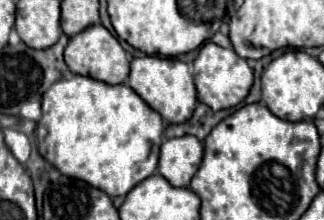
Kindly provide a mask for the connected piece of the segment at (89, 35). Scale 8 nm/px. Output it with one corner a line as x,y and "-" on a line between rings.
94,24
92,28
86,28
84,32
76,34
70,38
66,50
64,50
64,60
66,65
74,74
90,76
108,84
122,84
128,78
128,58
126,50
120,46
116,36
112,36
102,24

